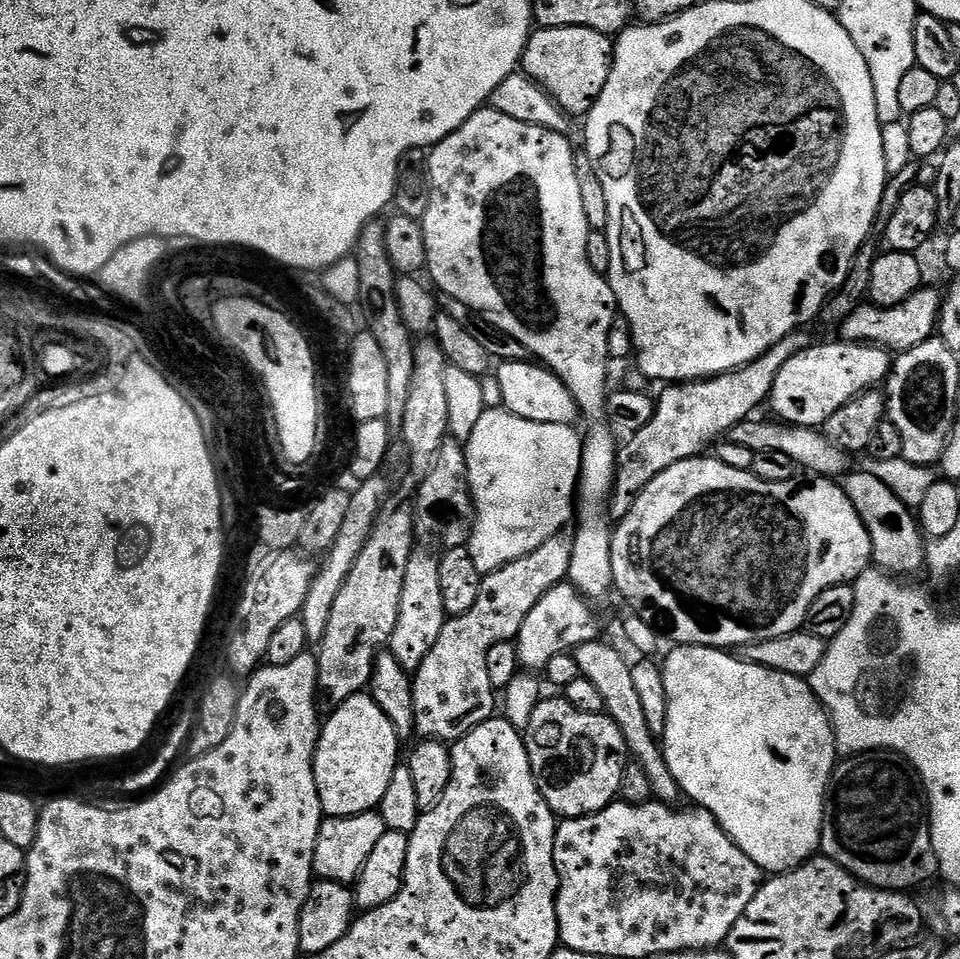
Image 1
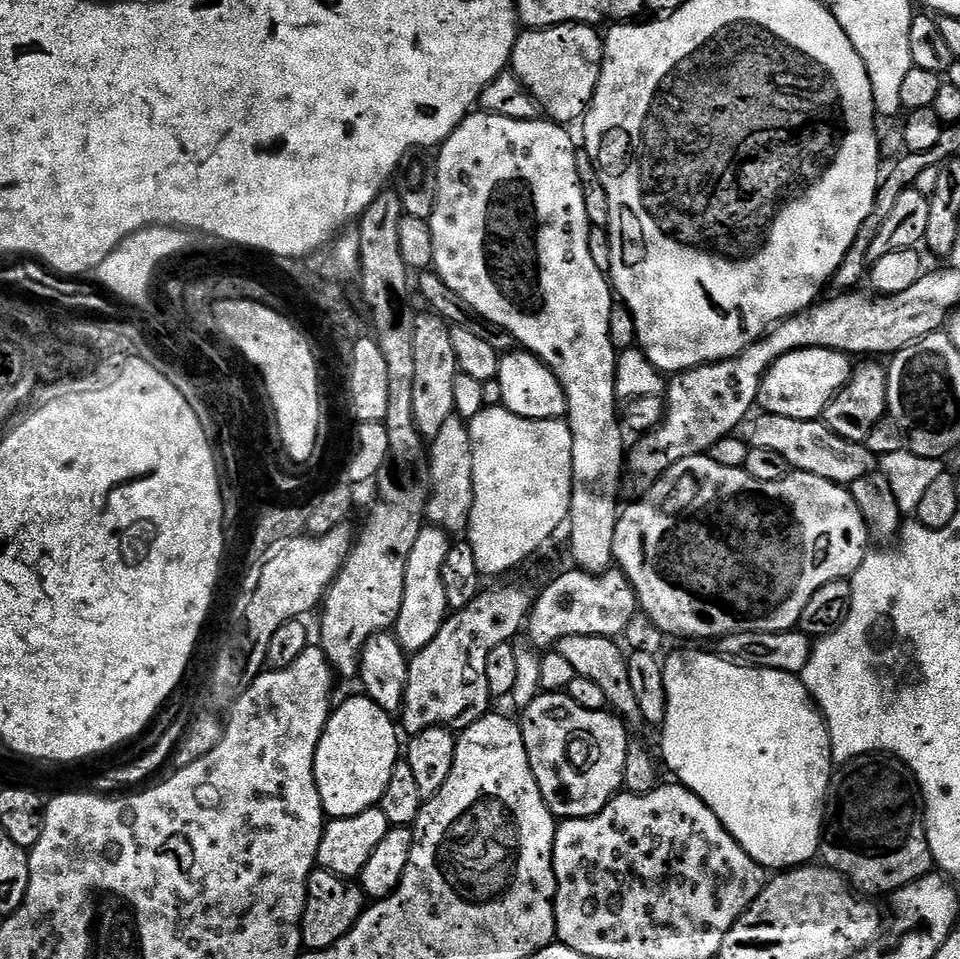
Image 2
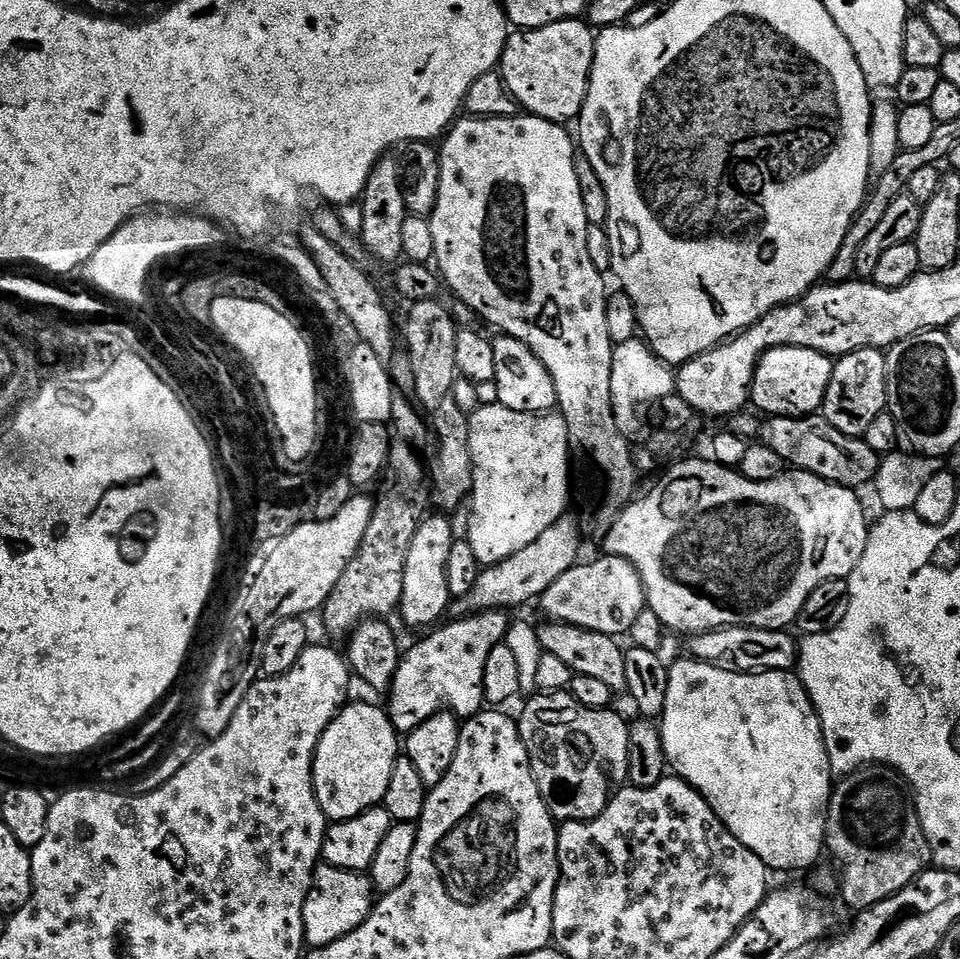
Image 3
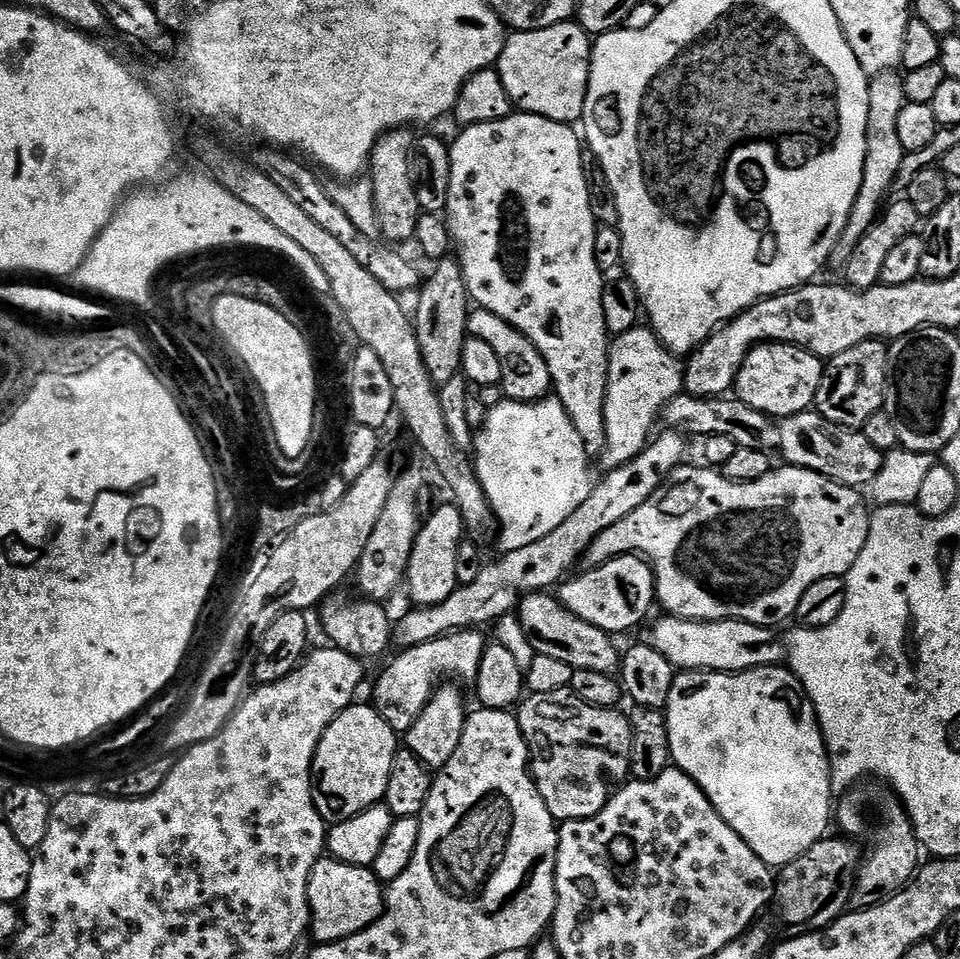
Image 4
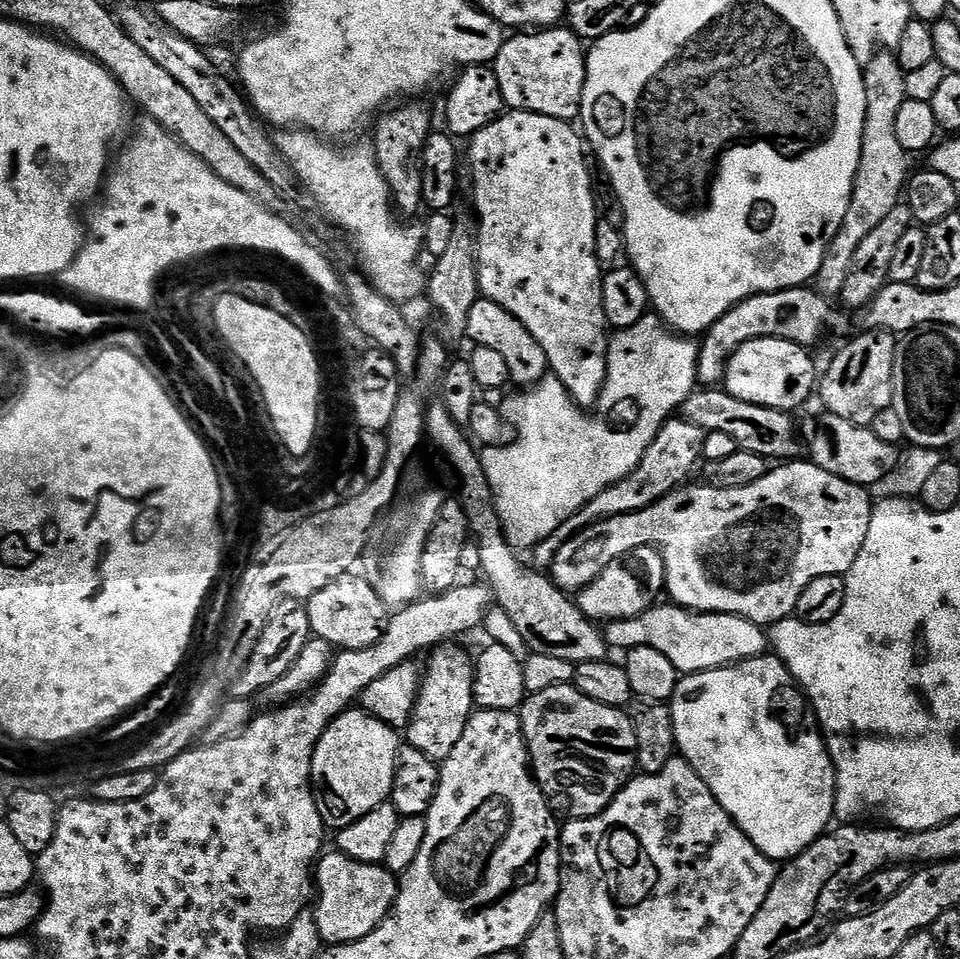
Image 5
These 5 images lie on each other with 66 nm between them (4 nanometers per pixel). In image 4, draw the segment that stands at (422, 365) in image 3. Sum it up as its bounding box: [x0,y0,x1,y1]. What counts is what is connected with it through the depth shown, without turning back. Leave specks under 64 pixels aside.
[414,254,470,386]

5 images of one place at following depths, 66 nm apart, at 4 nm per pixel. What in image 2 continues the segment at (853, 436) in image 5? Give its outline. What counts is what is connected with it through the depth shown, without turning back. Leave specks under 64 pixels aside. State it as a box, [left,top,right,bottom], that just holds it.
[735,412,874,486]

